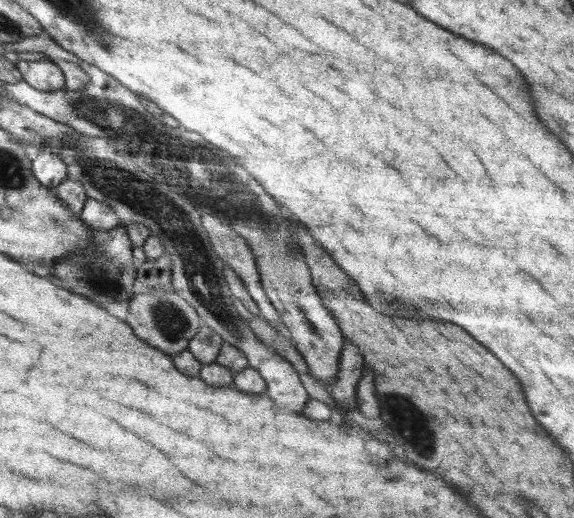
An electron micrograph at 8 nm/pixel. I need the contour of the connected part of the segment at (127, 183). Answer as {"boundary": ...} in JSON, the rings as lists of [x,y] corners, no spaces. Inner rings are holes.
{"boundary":[[[67,136],[62,141],[47,139],[41,145],[41,149],[46,148],[58,148],[56,152],[67,166],[66,179],[80,181],[87,197],[107,202],[123,225],[141,223],[146,225],[151,236],[161,240],[171,258],[171,283],[176,294],[195,309],[203,325],[220,335],[224,343],[245,354],[248,366],[256,369],[266,381],[265,392],[275,401],[276,407],[301,414],[310,396],[301,384],[299,374],[288,360],[265,346],[237,312],[233,305],[234,297],[223,275],[225,263],[213,249],[197,209],[173,193],[166,183],[157,181],[139,169],[131,159],[115,151],[107,140],[89,136],[72,140],[71,136]]]}

